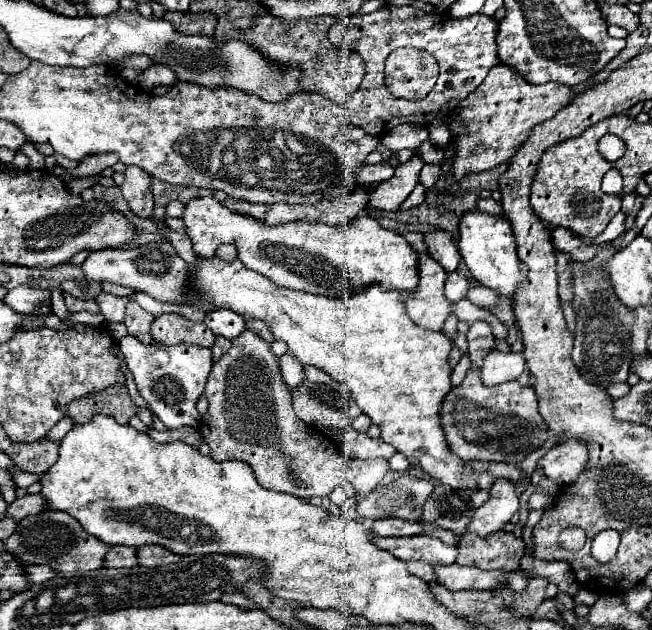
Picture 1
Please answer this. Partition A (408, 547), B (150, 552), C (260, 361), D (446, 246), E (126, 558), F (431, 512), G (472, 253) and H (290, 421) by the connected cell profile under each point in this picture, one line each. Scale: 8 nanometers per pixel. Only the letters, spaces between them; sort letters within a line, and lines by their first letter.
A
B
C H
D
E
F
G

